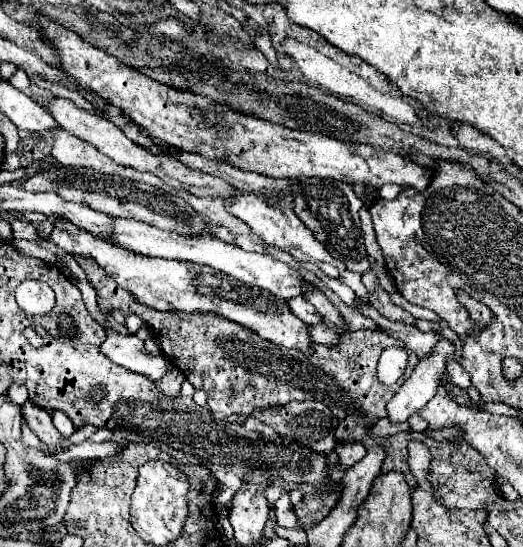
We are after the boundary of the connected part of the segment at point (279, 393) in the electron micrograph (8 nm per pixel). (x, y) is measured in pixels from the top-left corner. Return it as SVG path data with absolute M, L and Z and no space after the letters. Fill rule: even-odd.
M76 257L80 267L86 271L90 285L98 293L98 305L104 315L110 311L120 311L122 315L140 315L150 327L152 335L158 337L162 353L174 363L186 379L196 387L204 389L208 395L208 407L216 419L226 419L232 413L250 415L254 409L268 407L274 403L288 403L288 401L304 401L314 399L326 403L334 409L334 415L342 419L340 443L362 443L366 449L382 447L386 451L386 461L382 465L382 473L398 471L406 475L406 481L412 489L418 487L414 475L408 467L408 443L410 439L422 439L422 433L406 431L400 435L392 435L390 439L378 439L370 435L370 429L376 425L378 419L386 417L388 401L398 393L398 389L406 379L412 375L418 357L412 350L408 352L408 364L398 383L384 385L378 379L378 359L386 347L398 345L406 348L402 341L386 335L384 331L344 331L340 343L334 347L326 347L320 343L312 343L312 355L304 355L296 349L280 347L272 341L260 339L254 331L248 331L236 323L228 323L228 319L216 319L216 315L168 315L152 311L144 307L128 295L120 285L114 283L110 275L106 275L92 259Z

